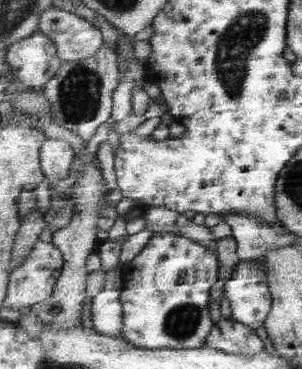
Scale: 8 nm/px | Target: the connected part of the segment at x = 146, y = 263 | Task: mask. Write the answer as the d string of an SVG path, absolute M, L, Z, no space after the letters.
M155 233L139 256L122 269L125 279L125 288L121 295L124 340L149 350L205 347L207 337L216 325L209 314L209 298L212 288L220 279L219 262L219 257L217 259L212 250L189 238L172 233Z

